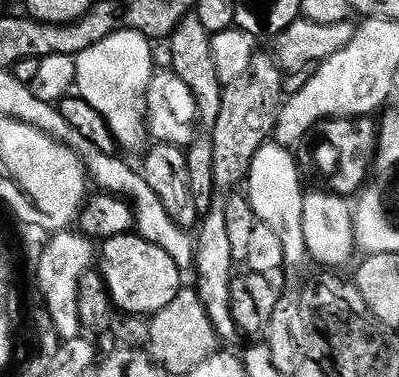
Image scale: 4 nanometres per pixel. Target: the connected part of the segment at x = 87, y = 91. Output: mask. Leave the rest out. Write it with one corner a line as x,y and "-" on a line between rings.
120,31
96,47
74,58
77,96
82,97
108,123
115,142
126,149
138,149
148,141
146,123
146,93
156,72
151,42
136,31

